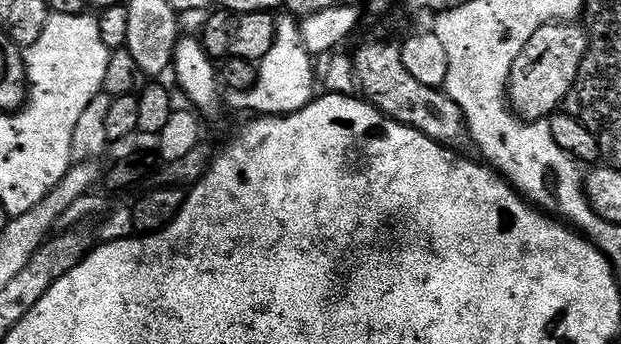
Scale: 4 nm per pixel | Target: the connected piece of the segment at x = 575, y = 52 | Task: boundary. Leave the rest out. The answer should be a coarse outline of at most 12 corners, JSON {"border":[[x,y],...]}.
{"border":[[581,24],[540,27],[516,55],[509,108],[549,118],[587,47]]}

